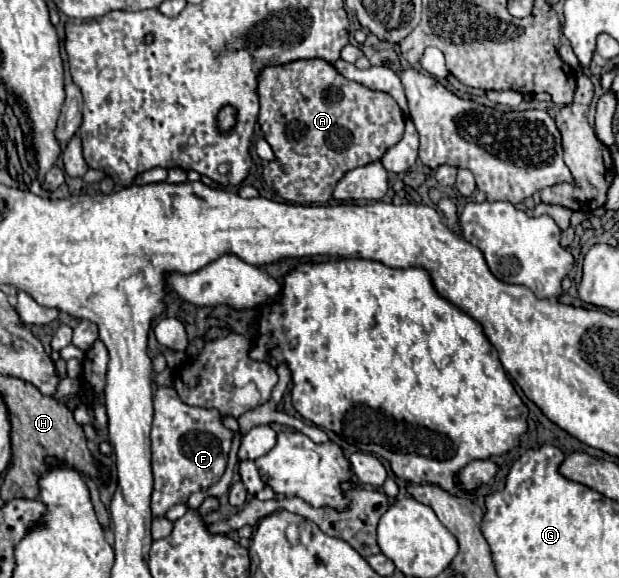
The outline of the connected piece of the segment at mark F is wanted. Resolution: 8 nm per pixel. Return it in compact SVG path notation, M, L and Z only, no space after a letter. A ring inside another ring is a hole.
M164 386L154 392L154 422L152 422L151 467L154 477L152 518L164 516L172 506L186 504L188 496L206 490L218 482L228 464L228 452L234 432L222 424L216 410L194 408L180 402L174 388Z

